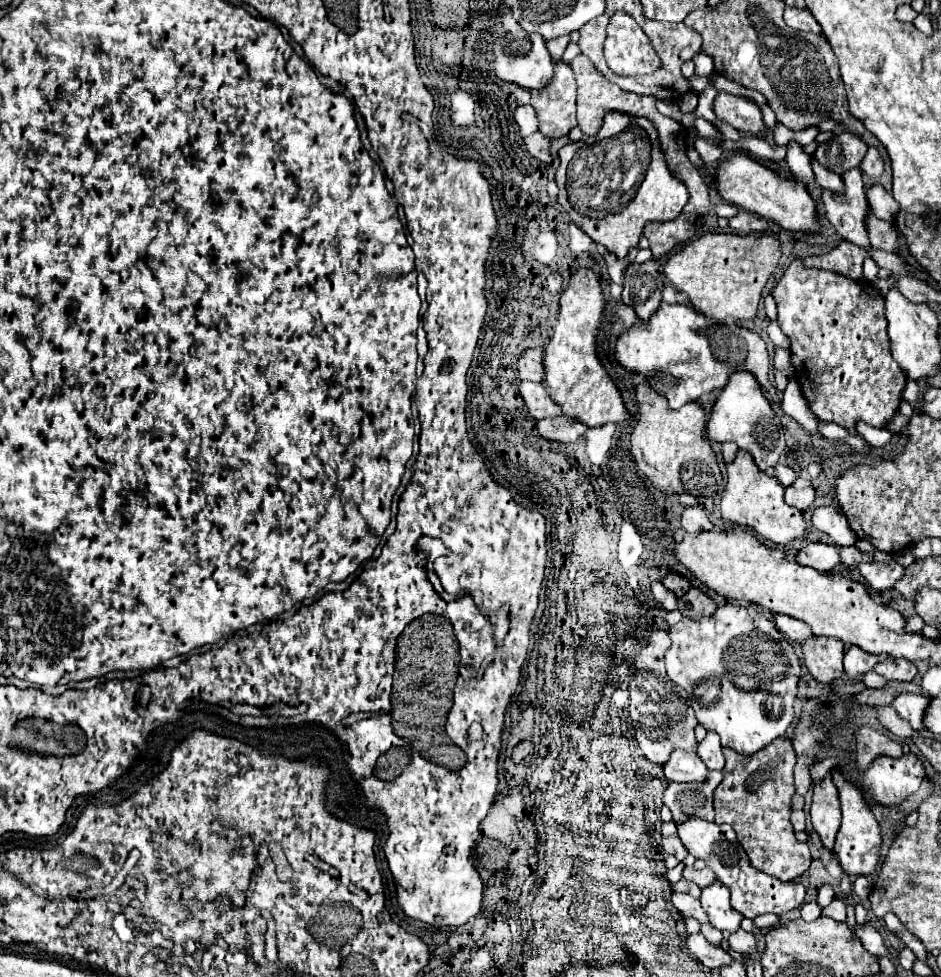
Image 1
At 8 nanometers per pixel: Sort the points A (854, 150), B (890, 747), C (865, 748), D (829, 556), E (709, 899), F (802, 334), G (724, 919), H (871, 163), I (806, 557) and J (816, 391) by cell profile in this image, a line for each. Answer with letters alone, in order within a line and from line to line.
A
B C
D I
E G
F J
H

